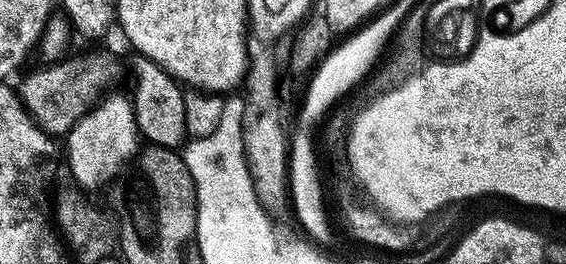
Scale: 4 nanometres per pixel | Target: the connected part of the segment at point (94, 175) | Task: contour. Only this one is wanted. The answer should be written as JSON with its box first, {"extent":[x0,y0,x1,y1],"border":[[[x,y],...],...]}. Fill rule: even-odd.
{"extent":[65,96,141,190],"border":[[[117,96],[113,100],[107,99],[111,98],[100,99],[90,112],[85,113],[72,126],[71,131],[65,137],[65,143],[67,143],[66,167],[71,169],[75,183],[87,190],[91,190],[94,184],[101,183],[106,176],[113,175],[127,158],[129,160],[136,153],[141,144],[139,128],[135,125],[135,109],[132,101],[130,99],[125,100],[121,96]]]}

